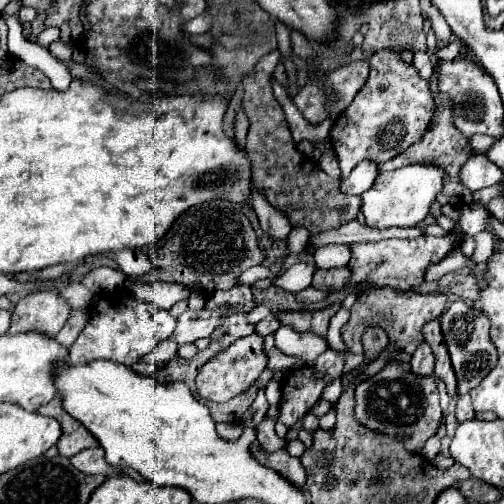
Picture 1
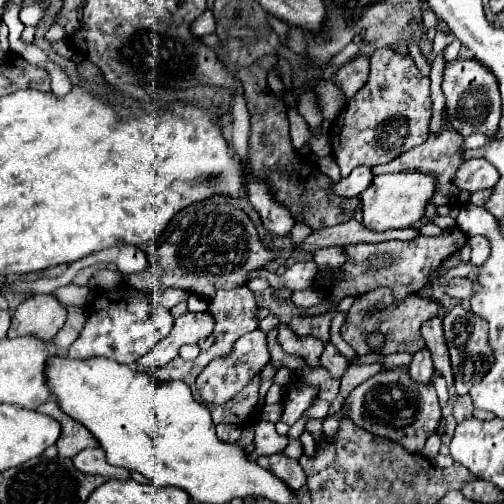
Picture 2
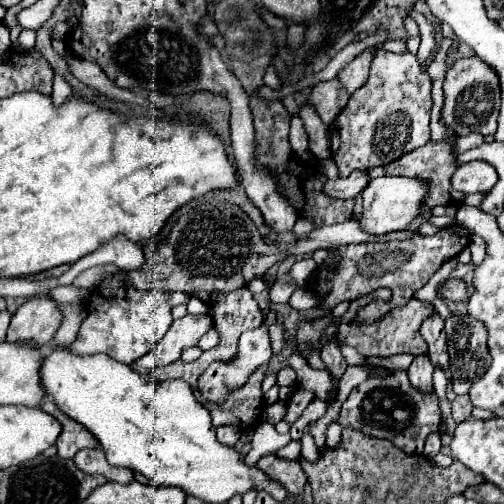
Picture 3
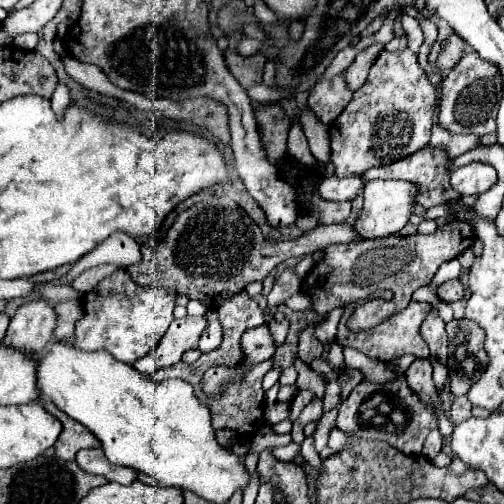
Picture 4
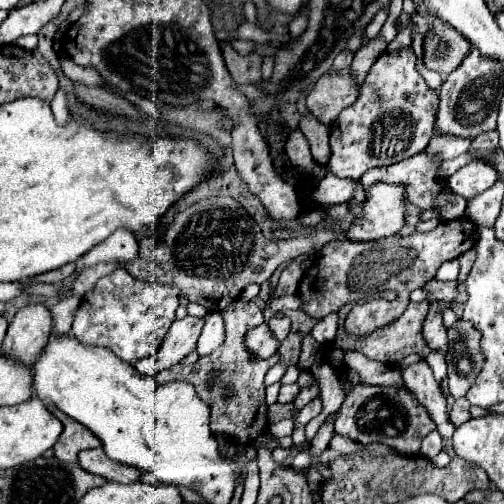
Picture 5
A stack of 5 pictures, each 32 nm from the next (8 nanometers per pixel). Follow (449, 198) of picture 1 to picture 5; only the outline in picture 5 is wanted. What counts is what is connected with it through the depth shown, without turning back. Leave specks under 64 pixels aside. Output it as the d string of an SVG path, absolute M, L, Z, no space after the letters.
M426 152L416 154L408 160L396 162L388 168L374 168L360 178L360 186L366 192L372 184L404 184L408 200L420 210L432 208L436 196L448 190L446 180L438 180L440 162L430 158Z

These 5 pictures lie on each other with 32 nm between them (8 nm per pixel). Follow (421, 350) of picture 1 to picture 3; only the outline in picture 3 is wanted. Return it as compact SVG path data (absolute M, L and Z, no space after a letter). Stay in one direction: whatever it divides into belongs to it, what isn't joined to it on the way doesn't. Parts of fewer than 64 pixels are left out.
M416 356L414 362L408 368L408 380L414 388L420 388L420 392L432 392L432 372L434 366L428 356Z

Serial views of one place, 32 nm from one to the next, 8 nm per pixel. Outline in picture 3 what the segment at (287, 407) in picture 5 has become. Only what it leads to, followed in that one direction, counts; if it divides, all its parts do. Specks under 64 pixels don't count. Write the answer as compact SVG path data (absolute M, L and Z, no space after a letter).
M278 401L272 405L266 405L263 409L262 420L268 421L273 425L283 420L286 414L286 403Z

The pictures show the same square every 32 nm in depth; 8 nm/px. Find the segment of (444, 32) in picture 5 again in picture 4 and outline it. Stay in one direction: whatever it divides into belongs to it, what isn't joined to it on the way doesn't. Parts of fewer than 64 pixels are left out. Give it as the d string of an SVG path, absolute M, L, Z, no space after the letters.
M450 32L450 34L448 34L446 44L442 44L444 40L438 40L438 42L440 42L440 52L438 52L434 64L442 70L442 76L446 76L446 74L454 68L454 64L460 62L466 44L460 42L460 38L456 36L456 32Z

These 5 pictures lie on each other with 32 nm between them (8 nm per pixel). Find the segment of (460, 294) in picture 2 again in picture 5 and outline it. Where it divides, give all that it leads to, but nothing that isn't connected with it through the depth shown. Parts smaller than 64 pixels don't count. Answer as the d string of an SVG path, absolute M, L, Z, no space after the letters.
M430 280L428 286L424 286L424 290L428 292L428 302L432 300L454 300L458 294L456 282L438 282L438 280Z

